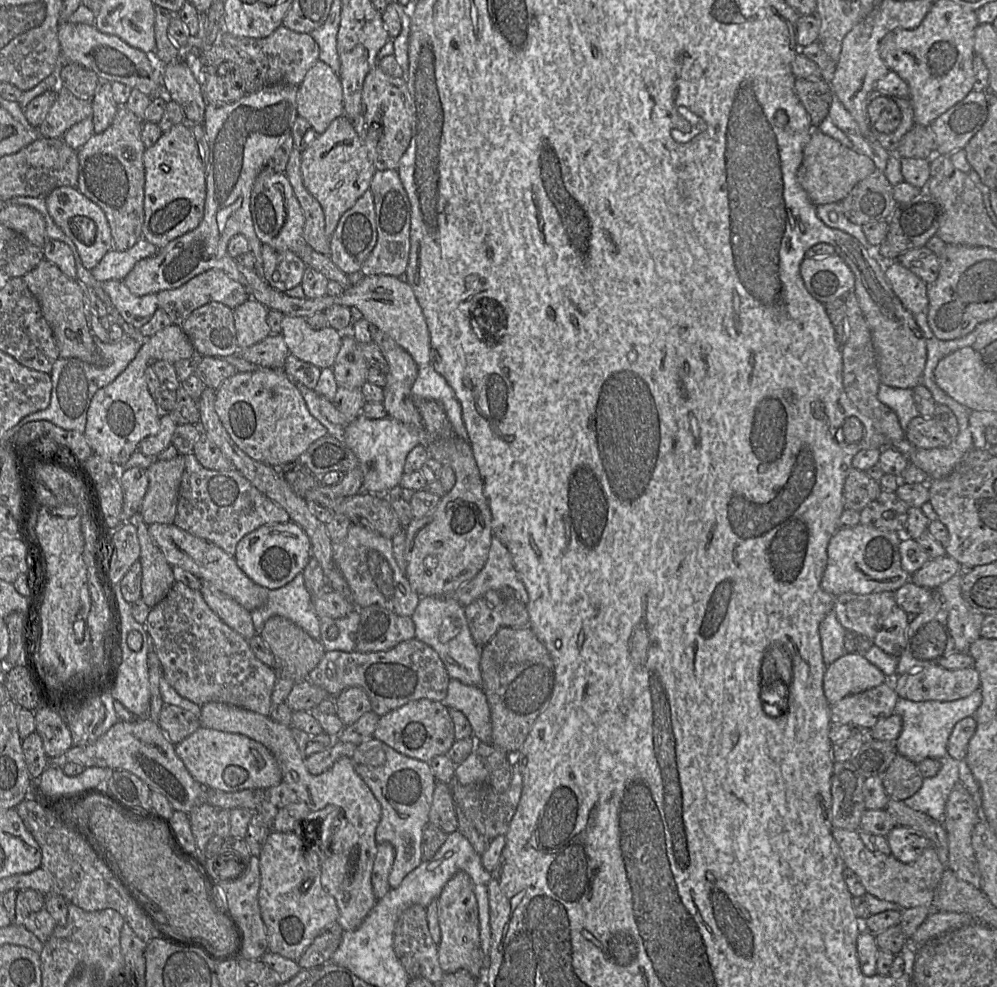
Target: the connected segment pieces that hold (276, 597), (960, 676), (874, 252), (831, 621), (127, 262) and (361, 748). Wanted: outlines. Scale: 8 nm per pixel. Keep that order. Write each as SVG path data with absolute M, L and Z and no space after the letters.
M303 573L281 588L270 590L266 603L250 612L257 634L272 616L282 616L302 628L309 636L320 639L320 619L309 595Z
M939 665L896 676L890 681L899 698L914 702L955 701L970 696L980 687L975 668L949 670Z
M841 201L817 205L817 215L818 217L829 227L842 230L851 236L855 237L866 249L869 254L877 260L883 267L891 261L897 260L887 260L884 258L880 251L879 246L872 246L864 232L862 225L852 223L844 214L843 206Z
M831 610L819 625L822 656L826 666L847 654L844 647L845 633L846 629L837 619L835 610Z
M141 238L128 250L111 249L91 270L91 273L99 282L106 280L123 281L138 261L155 255L158 250L157 246Z
M374 737L357 745L352 762L381 804L381 819L375 839L377 844L388 842L394 847L395 859L388 878L391 889L394 889L422 862L423 831L429 823L437 781L428 762L405 756Z

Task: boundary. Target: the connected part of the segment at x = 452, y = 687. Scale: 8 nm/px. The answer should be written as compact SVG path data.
M451 679L443 703L449 709L459 710L466 716L476 742L493 743L490 708L482 687Z

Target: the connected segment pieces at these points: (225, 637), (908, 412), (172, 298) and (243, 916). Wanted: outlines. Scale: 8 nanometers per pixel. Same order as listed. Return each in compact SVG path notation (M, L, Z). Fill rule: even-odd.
M175 581L165 598L150 608L143 625L161 662L163 676L180 696L200 706L222 702L270 714L277 671L255 657L248 641L209 608L199 591Z
M881 383L878 398L897 414L904 431L906 431L909 422L920 415L914 401L913 389L895 388Z
M211 269L201 273L179 288L164 290L157 293L158 308L163 309L173 324L181 327L185 319L197 308L210 302L219 302L232 309L250 299L243 285L230 278L220 269Z
M251 856L248 869L242 877L231 880L219 880L219 886L225 896L228 910L244 935L241 957L245 959L260 959L268 951L268 942L266 927L261 917L258 901L260 888L259 857Z

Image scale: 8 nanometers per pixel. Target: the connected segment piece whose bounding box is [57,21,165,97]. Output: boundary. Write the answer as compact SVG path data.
M61 21L57 31L61 55L68 63L75 63L93 71L101 81L119 82L139 89L150 97L165 96L162 74L158 67L164 65L153 53L145 53L117 36L100 32L94 25Z

